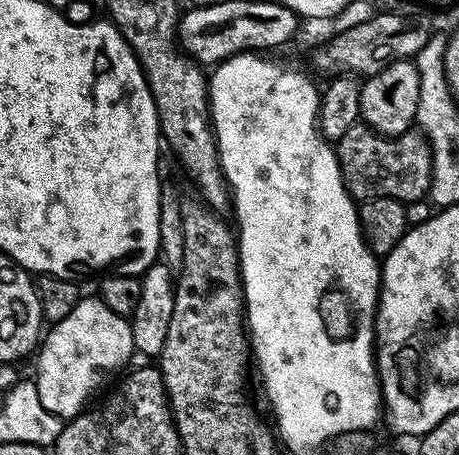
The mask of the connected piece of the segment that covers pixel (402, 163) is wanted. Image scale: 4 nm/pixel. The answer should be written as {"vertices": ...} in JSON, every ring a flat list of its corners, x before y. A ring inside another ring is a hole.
{"vertices":[[360,121,348,129,335,144,335,155,341,165,343,180,352,199,393,197,405,204,426,200,431,189,433,157,431,146,422,131,412,129,403,135,378,135,372,127]]}

